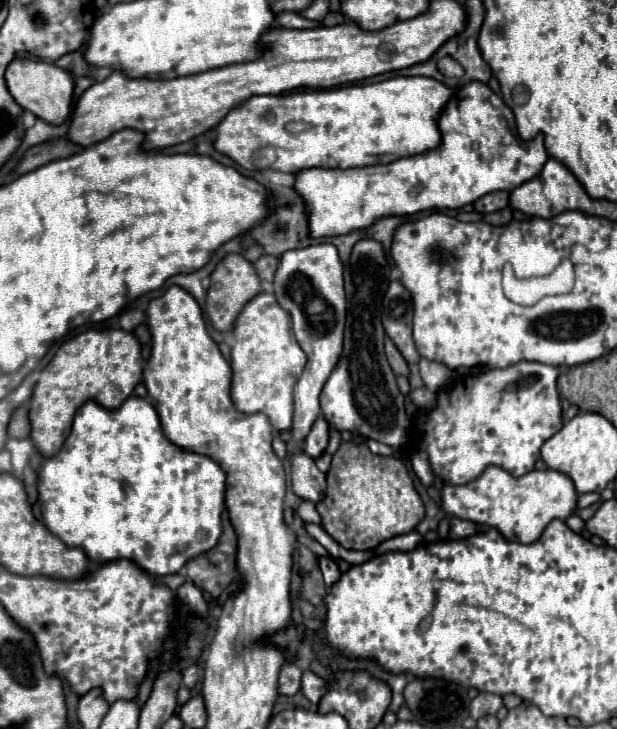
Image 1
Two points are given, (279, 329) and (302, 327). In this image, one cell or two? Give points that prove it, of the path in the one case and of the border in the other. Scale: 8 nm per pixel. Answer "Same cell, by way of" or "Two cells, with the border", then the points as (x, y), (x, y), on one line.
Two cells, with the border (277, 302), (283, 310), (290, 314), (290, 329), (293, 331), (294, 339), (298, 342), (298, 347), (301, 347), (301, 350), (306, 355)

